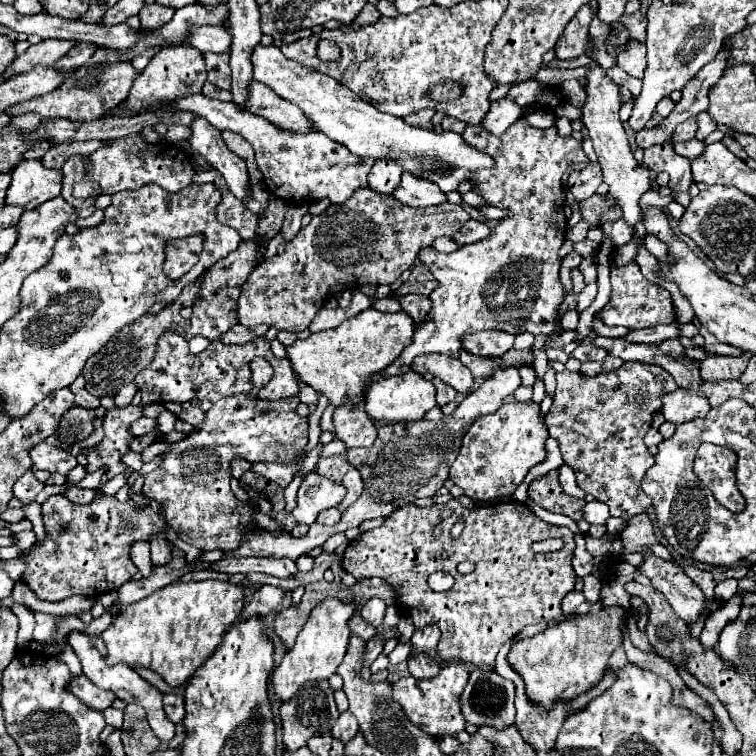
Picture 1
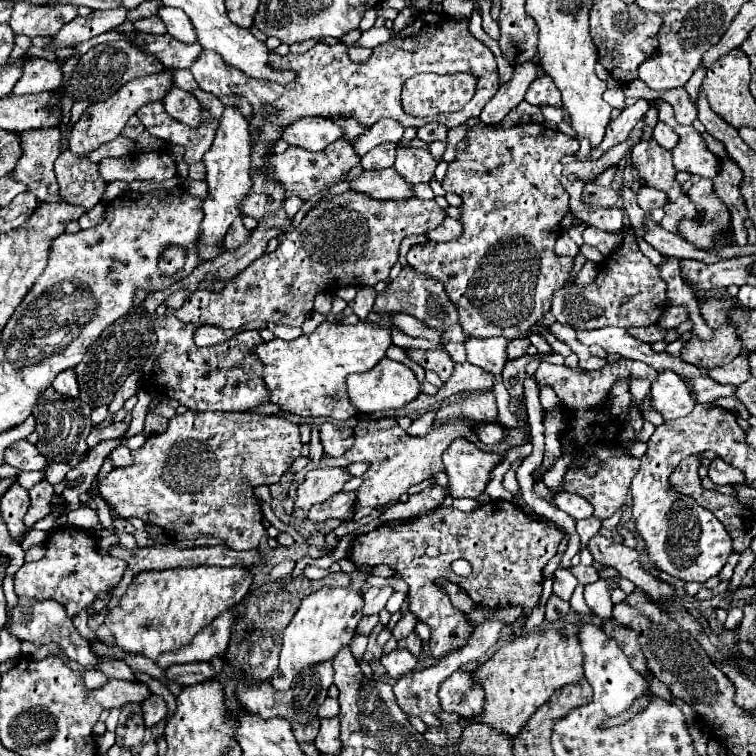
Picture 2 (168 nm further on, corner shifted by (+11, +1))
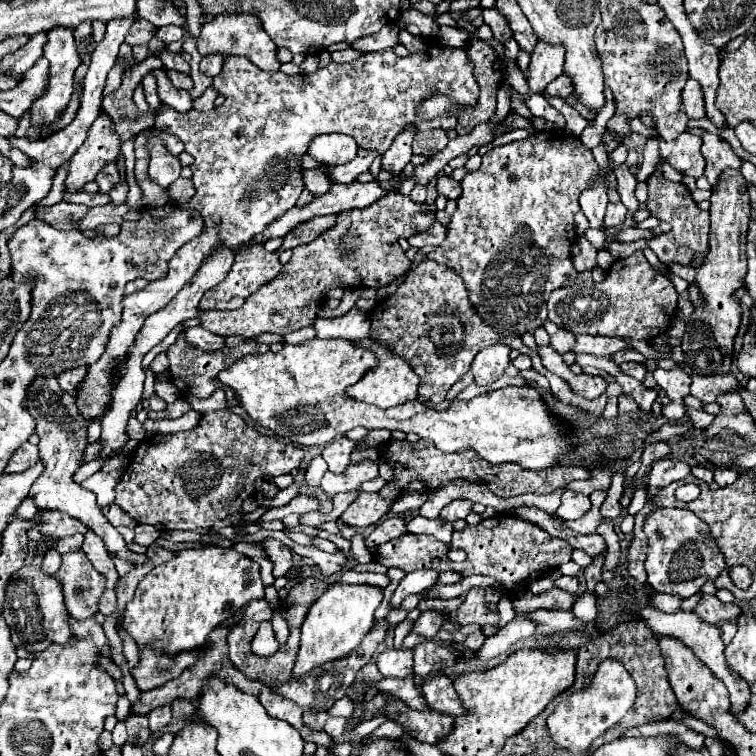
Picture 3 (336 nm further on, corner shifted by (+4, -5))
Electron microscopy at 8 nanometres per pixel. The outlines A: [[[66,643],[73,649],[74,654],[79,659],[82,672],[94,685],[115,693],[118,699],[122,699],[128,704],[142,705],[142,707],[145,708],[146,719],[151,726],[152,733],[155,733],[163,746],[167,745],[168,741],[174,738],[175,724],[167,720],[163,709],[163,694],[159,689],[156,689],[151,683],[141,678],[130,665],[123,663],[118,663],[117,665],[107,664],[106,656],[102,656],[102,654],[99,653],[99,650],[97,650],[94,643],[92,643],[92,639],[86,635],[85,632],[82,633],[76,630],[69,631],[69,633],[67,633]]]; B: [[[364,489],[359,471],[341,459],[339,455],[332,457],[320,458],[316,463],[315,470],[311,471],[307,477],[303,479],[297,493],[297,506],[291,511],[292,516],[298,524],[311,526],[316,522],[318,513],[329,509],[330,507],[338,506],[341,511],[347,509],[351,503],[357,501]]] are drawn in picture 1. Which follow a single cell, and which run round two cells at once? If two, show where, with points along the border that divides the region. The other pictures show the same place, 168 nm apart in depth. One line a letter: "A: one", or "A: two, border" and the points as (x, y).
A: one
B: two, border (314, 471), (317, 471), (322, 476), (338, 481), (345, 488), (345, 494), (338, 506)

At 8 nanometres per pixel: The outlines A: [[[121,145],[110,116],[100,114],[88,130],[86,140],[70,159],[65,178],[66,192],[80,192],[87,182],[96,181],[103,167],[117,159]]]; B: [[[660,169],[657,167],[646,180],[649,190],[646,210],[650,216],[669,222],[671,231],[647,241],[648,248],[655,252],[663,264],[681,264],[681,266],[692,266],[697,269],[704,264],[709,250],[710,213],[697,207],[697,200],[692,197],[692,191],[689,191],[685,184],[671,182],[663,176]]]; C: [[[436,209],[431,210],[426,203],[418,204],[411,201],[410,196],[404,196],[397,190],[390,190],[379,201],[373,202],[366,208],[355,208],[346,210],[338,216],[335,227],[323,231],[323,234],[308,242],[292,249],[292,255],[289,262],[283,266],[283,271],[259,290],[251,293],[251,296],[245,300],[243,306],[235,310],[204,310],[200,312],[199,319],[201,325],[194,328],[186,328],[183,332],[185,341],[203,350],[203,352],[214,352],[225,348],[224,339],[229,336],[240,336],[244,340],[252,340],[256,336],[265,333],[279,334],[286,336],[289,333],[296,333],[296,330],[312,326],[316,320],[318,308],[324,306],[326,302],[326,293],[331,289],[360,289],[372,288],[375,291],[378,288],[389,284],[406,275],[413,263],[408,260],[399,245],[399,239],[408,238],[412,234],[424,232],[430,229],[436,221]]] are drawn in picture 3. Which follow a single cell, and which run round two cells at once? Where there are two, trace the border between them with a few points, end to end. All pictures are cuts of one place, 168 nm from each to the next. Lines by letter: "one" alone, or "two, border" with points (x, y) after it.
A: one
B: one
C: two, border (201, 325), (203, 328), (217, 333), (223, 339)

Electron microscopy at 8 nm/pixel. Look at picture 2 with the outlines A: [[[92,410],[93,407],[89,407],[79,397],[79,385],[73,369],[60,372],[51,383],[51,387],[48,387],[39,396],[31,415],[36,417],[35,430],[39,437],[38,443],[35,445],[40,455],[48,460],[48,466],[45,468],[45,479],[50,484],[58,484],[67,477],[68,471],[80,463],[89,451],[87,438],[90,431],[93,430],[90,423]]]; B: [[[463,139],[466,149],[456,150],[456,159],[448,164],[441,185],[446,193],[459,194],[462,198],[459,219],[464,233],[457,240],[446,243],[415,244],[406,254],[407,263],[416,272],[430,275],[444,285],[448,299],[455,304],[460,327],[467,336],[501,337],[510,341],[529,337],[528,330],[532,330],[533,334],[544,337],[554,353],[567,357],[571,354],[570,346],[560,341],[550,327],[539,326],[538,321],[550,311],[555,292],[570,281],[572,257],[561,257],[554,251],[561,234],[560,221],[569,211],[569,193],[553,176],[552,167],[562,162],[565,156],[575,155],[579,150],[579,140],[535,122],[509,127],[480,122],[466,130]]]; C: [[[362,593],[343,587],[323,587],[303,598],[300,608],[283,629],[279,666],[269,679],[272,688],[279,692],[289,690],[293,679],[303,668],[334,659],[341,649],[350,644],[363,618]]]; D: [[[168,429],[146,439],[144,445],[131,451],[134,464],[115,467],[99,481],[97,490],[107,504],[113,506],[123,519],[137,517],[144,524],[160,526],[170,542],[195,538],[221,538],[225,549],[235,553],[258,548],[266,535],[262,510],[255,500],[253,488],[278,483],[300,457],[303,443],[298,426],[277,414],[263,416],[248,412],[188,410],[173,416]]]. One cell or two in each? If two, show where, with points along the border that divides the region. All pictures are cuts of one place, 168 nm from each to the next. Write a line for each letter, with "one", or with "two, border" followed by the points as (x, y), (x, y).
A: two, border (51, 386), (61, 395), (79, 397)
B: one
C: one
D: one

